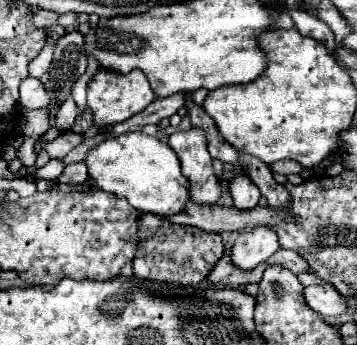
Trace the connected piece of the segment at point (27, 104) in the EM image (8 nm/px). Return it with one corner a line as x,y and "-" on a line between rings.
26,78
20,84
20,98
18,98
18,112
26,114
36,108
46,108
50,104
48,94
42,86
40,80
36,78

